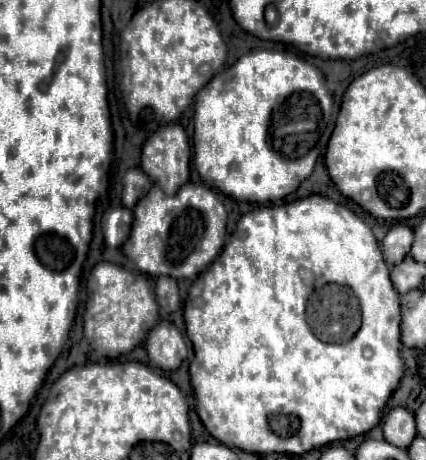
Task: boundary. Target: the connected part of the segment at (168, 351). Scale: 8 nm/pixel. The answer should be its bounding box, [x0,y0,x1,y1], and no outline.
[146,322,186,370]

